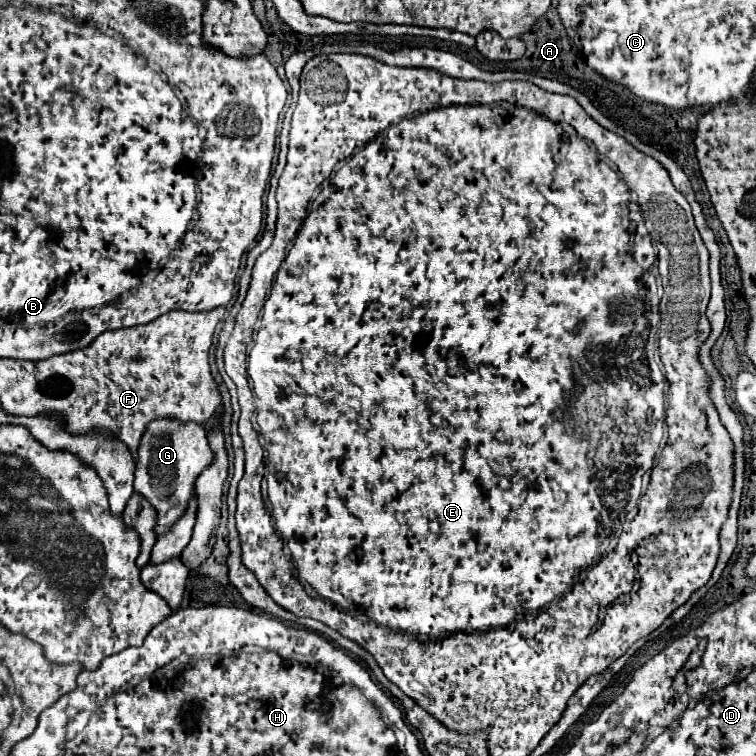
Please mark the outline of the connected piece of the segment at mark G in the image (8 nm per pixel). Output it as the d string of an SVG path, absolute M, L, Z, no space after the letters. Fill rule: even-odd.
M152 420L146 426L146 436L142 436L138 446L134 490L158 510L158 524L154 528L158 536L164 534L178 520L178 516L184 514L194 480L210 464L210 460L212 452L206 442L204 428L196 426L196 422Z

